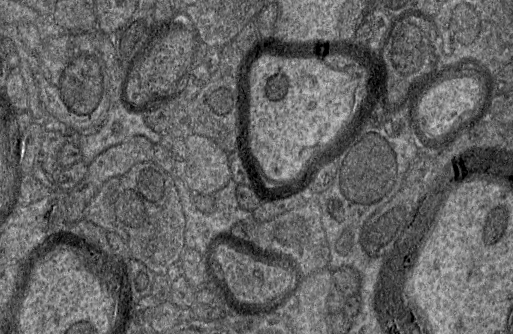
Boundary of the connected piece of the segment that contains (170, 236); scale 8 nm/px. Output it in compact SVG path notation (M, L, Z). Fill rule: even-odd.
M154 161L138 162L120 176L119 186L109 204L109 217L116 226L128 233L131 257L142 262L156 275L166 275L169 267L182 258L186 248L185 215L178 190L174 184L173 175Z

